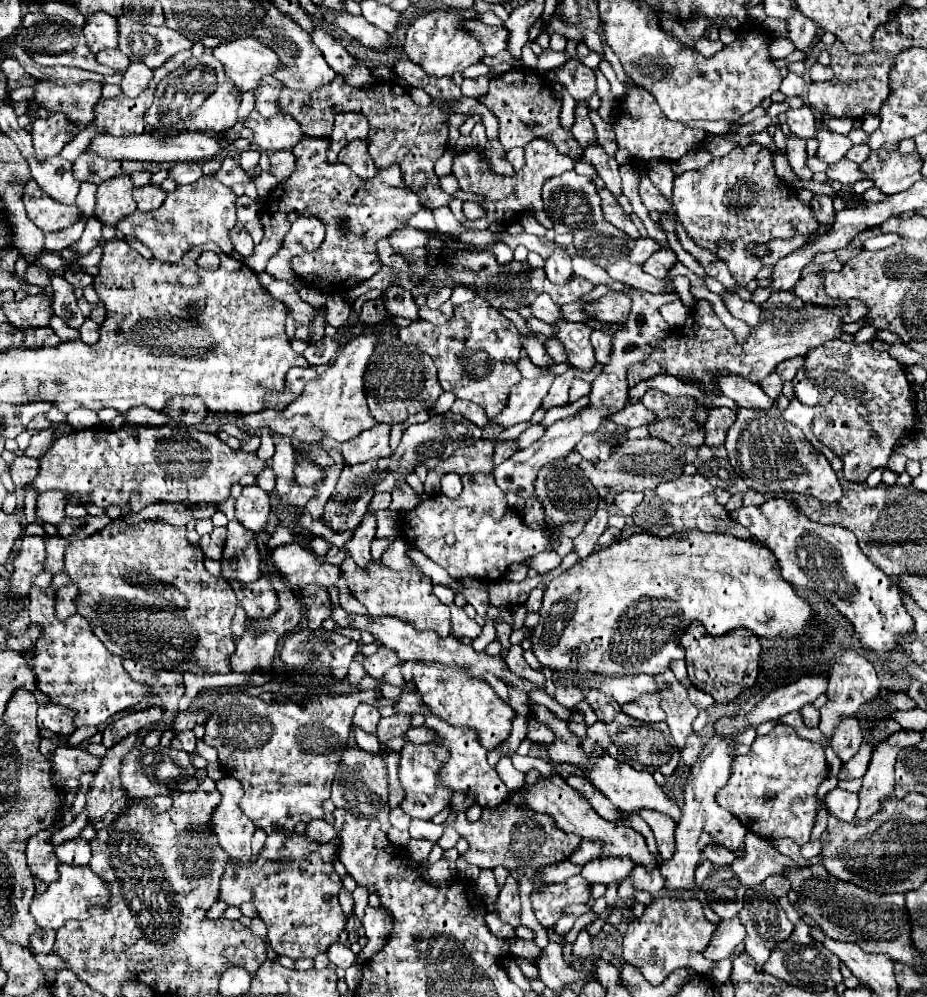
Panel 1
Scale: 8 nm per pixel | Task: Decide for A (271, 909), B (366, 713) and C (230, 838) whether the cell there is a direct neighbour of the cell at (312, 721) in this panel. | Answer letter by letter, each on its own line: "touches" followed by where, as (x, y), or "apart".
A: touches (281, 829)
B: touches (355, 709)
C: touches (241, 798)

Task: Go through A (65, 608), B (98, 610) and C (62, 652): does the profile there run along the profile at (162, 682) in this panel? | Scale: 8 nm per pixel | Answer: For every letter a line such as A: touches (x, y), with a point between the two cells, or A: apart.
A: apart
B: touches (153, 667)
C: touches (135, 679)

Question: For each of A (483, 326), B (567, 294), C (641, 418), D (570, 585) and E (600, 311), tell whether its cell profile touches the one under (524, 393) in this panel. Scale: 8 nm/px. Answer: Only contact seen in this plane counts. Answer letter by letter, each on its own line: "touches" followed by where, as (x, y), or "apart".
A: touches (506, 400)
B: apart
C: apart
D: apart
E: apart

